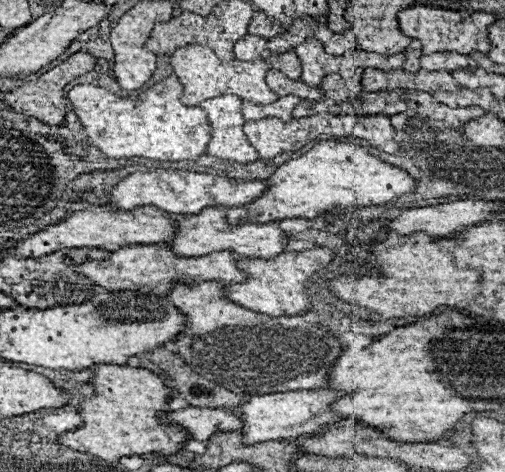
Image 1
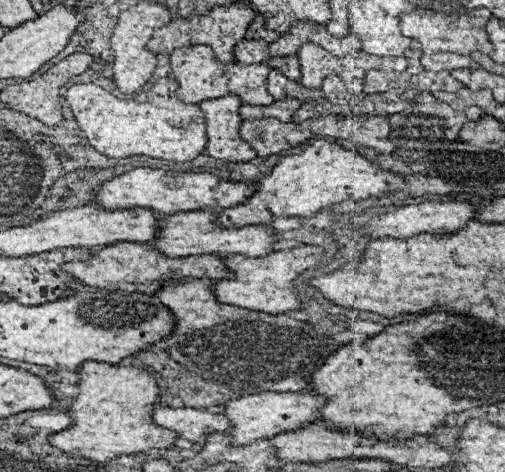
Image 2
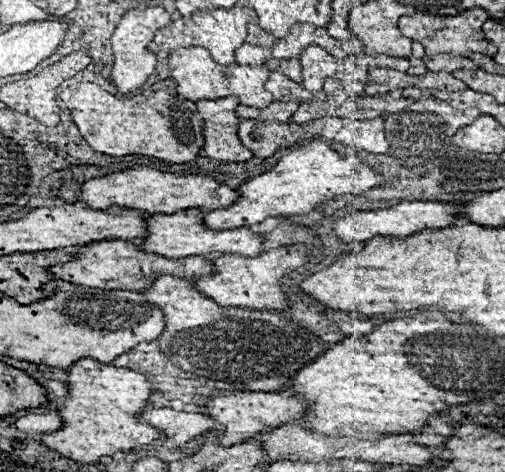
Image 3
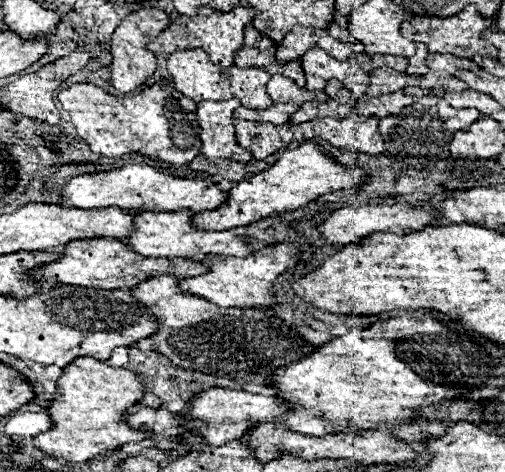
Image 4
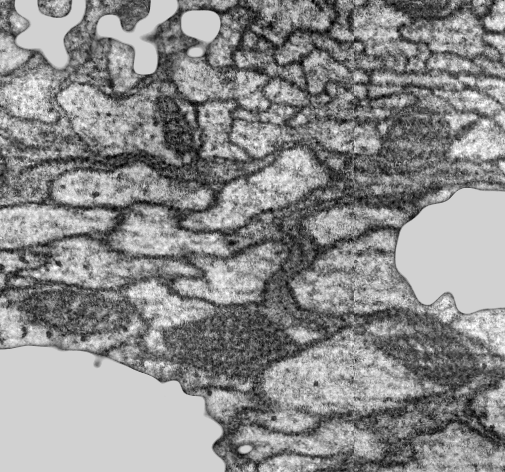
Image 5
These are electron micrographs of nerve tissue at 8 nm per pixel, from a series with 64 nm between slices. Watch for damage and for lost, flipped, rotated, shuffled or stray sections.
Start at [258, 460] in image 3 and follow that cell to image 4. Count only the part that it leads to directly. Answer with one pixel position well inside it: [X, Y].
[234, 462]

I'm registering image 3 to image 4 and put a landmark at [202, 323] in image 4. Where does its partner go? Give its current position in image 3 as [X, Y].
[202, 323]

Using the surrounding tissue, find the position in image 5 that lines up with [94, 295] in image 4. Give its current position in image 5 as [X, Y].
[94, 295]

